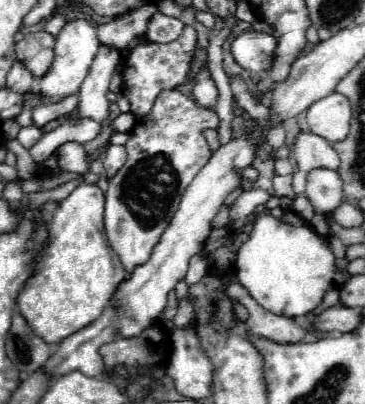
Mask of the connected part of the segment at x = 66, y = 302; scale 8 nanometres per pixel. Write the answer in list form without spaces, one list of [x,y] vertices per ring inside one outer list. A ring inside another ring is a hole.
[[[87,182],[79,184],[69,194],[69,198],[59,202],[57,212],[49,222],[49,242],[39,252],[39,258],[33,262],[35,276],[27,280],[25,288],[17,298],[19,314],[27,320],[33,334],[43,338],[47,344],[59,344],[69,334],[97,320],[105,304],[109,302],[111,294],[115,292],[117,284],[125,278],[125,272],[118,268],[122,264],[116,255],[111,254],[111,248],[103,232],[103,206],[105,206],[103,192],[99,190],[97,184],[87,184]]]

